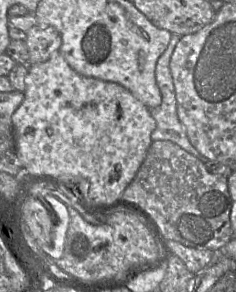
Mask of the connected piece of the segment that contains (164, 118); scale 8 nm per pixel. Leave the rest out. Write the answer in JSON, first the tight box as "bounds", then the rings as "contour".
{"bounds":[149,35,209,167],"contour":[[[171,35],[171,40],[158,58],[155,77],[162,95],[162,102],[158,107],[149,108],[156,121],[156,128],[152,132],[152,141],[168,140],[179,145],[182,149],[192,154],[203,162],[206,167],[209,159],[203,156],[190,142],[186,129],[177,114],[177,101],[175,87],[170,71],[170,59],[181,36]]]}

